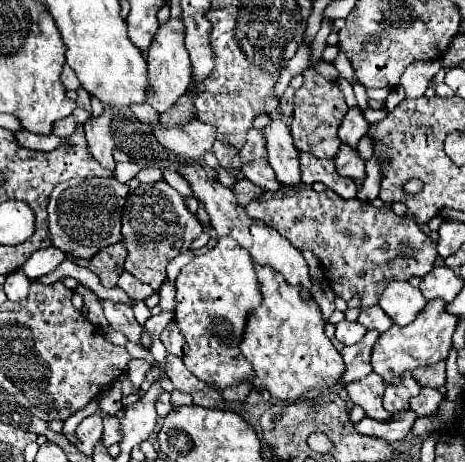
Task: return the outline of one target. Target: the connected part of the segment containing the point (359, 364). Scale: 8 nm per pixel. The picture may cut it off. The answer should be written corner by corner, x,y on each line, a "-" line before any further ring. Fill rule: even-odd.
366,332
366,336
354,344
354,346
346,346
340,354
344,358
346,364
346,372
342,376
342,386
354,382
354,380
362,380
364,376
368,376
372,372
372,364
370,364
370,352
374,342
378,340
378,332

